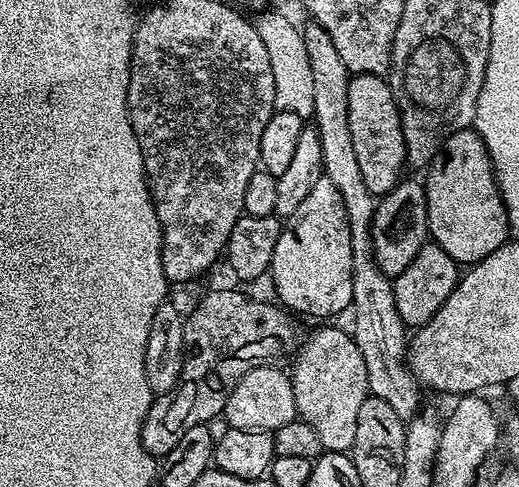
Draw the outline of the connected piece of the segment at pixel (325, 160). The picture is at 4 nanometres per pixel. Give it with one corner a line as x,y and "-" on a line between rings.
308,22
308,25
303,25
304,41
306,42
306,58
310,58
310,75
314,82
314,106
310,109
311,119
314,121
314,127
318,132
318,138
321,140
322,146
322,164
323,175
326,175
334,182
334,186
338,186
338,190
342,194
342,206
346,206
346,222
350,226
350,250
352,251
352,281
354,282
354,290
352,291
352,307
350,309
350,317
352,316
352,326
350,333
353,339
356,340
358,349
362,352
363,361
366,362
366,373
369,379
368,391
373,396
382,398
382,402
386,402
394,409
394,414
398,414
401,418
411,418
421,411
420,392
422,393
422,385
419,380
413,376
408,369
408,361
406,359
406,326
402,322
402,318
398,314
398,306
394,306
394,290
392,289
392,280
386,274
382,274
382,270
378,270
378,262
374,262
372,257
372,219
374,218
374,210
376,209
378,200
372,195
370,189
366,186
366,181
362,179
362,169
358,166
358,158
354,154
354,142
350,139
350,120
348,118
348,81
350,73
346,70
346,65
342,62
342,57
338,55
338,49
334,47
334,41
330,39
330,34
326,34
326,30
320,24

